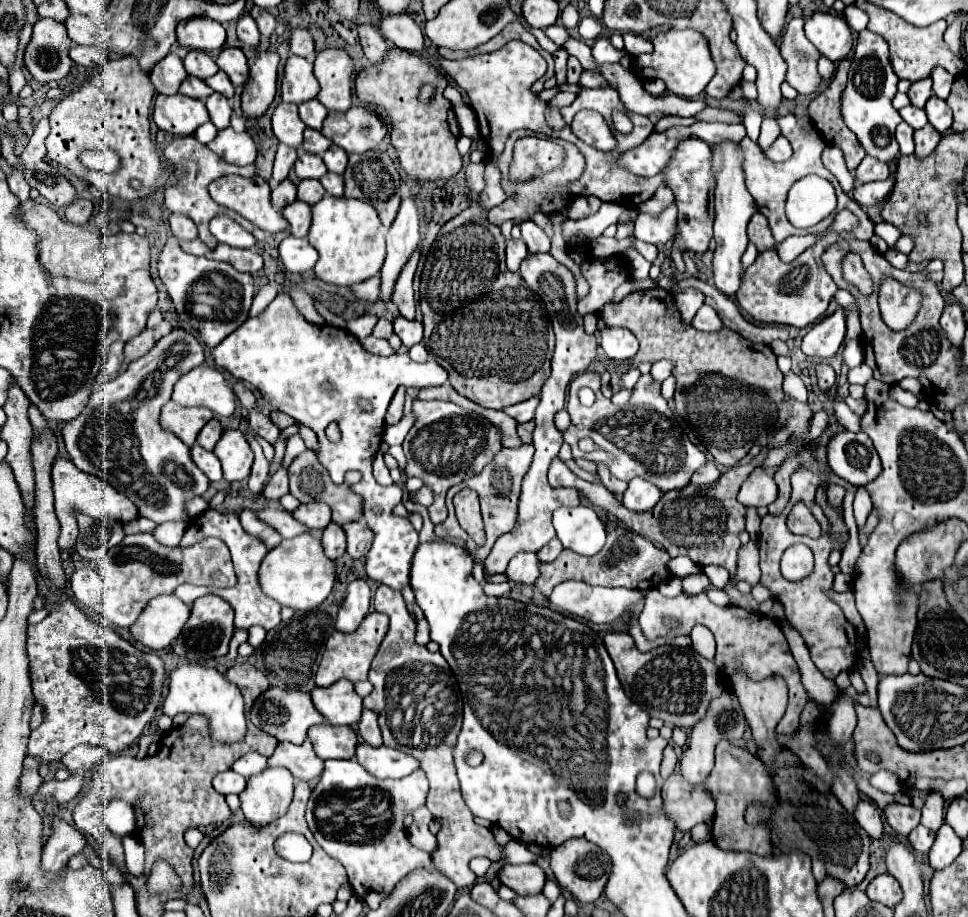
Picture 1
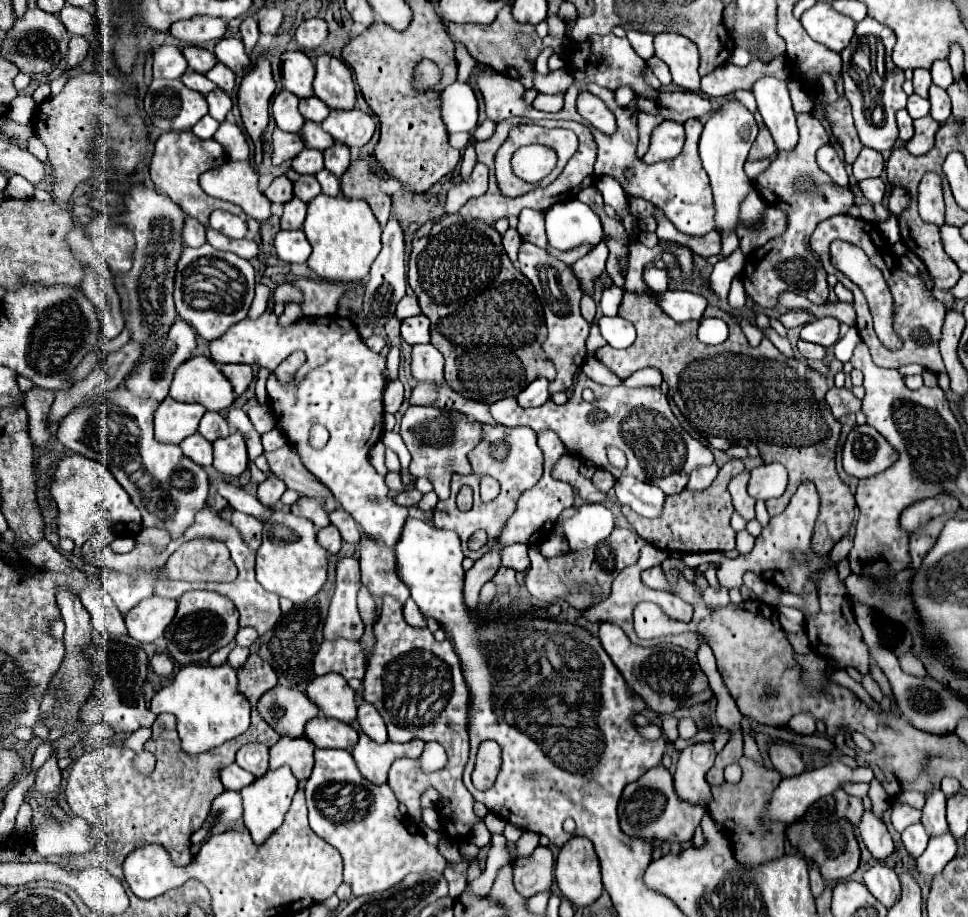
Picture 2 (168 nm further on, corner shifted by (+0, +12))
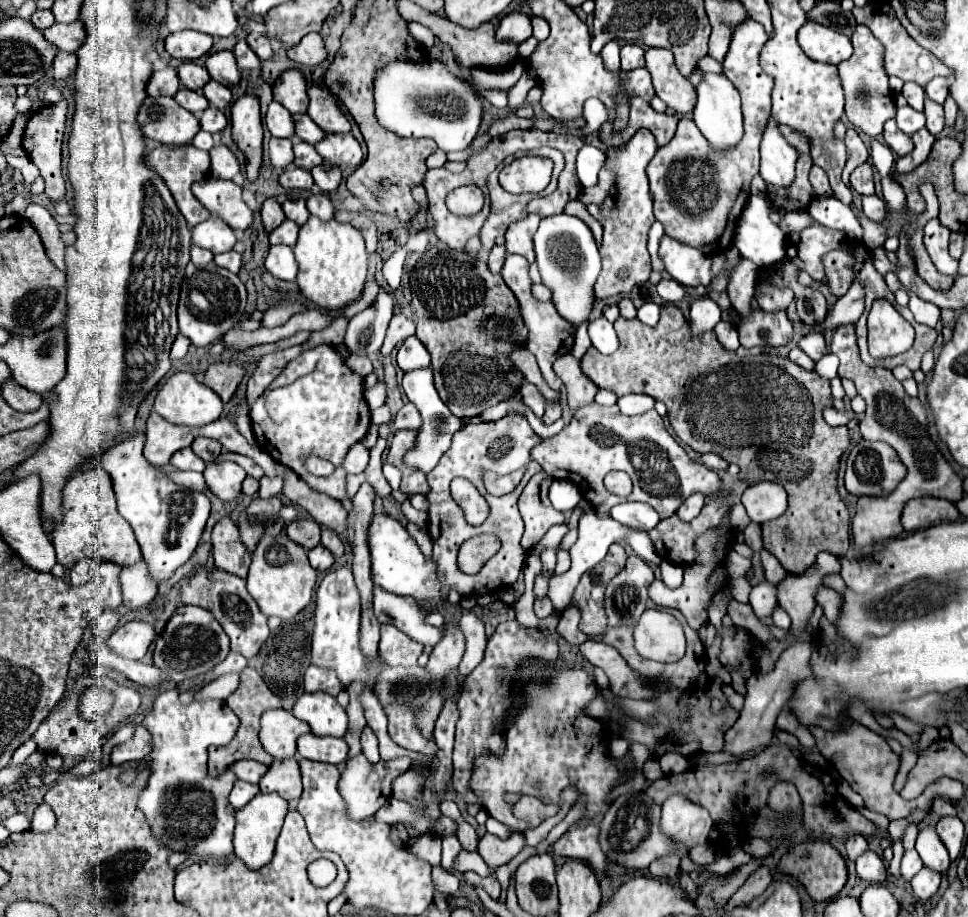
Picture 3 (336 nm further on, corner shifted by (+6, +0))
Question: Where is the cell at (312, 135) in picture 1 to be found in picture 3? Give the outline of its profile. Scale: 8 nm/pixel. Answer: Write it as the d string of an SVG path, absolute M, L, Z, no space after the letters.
M296 141L296 145L294 145L294 155L296 155L294 165L302 167L302 169L308 169L308 171L310 171L312 167L324 163L324 159L322 159L322 157L318 155L318 151L314 149L314 145L304 143L304 141Z

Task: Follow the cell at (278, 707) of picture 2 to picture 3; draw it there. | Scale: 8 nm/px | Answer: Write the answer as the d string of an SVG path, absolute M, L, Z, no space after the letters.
M270 709L260 719L260 741L262 747L274 759L288 759L296 755L296 739L308 733L310 725L296 719L292 711Z

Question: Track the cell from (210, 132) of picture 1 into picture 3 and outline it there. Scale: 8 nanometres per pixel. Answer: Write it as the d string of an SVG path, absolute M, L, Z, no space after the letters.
M202 131L192 139L192 143L198 147L198 149L204 149L204 151L210 151L214 147L214 141L212 141L212 135L208 131Z

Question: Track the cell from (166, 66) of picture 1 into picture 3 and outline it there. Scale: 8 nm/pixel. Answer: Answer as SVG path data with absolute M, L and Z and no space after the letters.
M174 67L156 69L150 75L150 81L146 85L146 93L152 95L152 97L158 97L158 95L174 97L178 89L180 89L180 79L178 79L178 73L176 73Z

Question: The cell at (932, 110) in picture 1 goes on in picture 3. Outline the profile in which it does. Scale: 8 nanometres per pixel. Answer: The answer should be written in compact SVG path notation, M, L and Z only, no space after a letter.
M926 99L924 101L924 115L926 115L926 129L932 135L938 135L944 129L944 109L942 109L942 105Z

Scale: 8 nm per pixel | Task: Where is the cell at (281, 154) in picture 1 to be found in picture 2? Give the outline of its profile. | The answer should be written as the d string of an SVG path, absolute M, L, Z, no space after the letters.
M274 129L274 143L272 145L274 145L274 153L272 153L274 165L294 159L304 149L304 141L300 139L298 133L286 133L282 129Z

